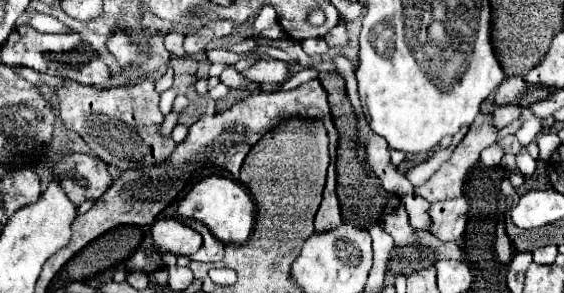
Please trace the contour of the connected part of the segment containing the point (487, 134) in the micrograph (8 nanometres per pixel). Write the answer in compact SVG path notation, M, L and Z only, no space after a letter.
M481 113L481 115L477 115L477 119L473 121L473 125L471 125L471 129L469 129L469 133L463 137L463 141L461 141L461 143L457 145L457 149L453 151L451 159L449 159L447 163L443 163L441 169L439 169L425 185L415 187L413 191L415 191L419 197L427 199L429 203L437 203L437 201L461 197L461 193L463 193L463 183L465 183L465 179L467 179L467 173L469 173L469 169L479 161L479 153L481 153L485 147L489 147L491 143L497 141L495 129L497 129L497 127L493 127L493 115L491 115L491 113Z

